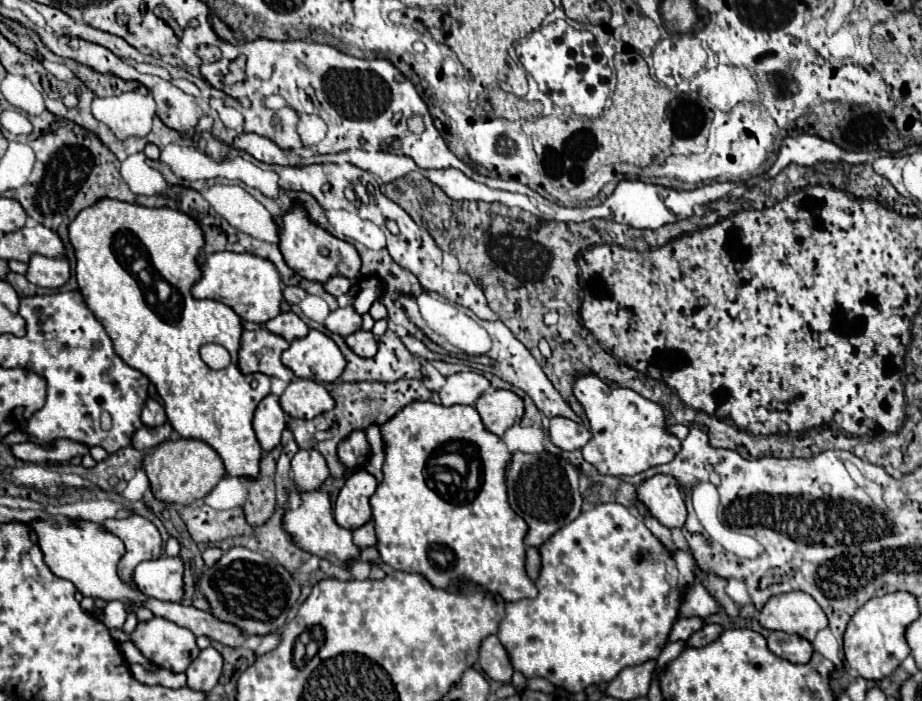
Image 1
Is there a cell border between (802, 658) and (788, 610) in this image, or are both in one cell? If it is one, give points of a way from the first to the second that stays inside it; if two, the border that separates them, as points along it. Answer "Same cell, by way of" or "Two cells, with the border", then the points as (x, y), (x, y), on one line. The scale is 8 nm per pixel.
Two cells, with the border (770, 631), (782, 631), (786, 632), (786, 634), (797, 634), (798, 636), (806, 638), (806, 640), (809, 640), (811, 643)

